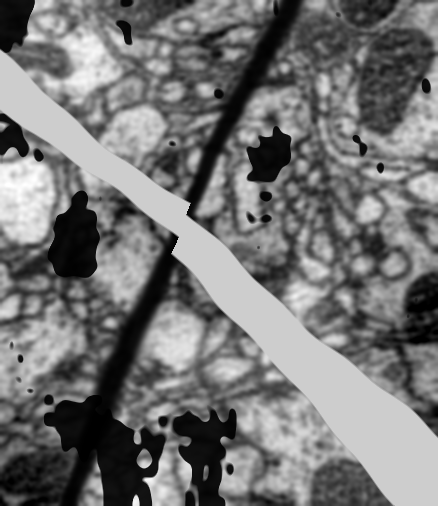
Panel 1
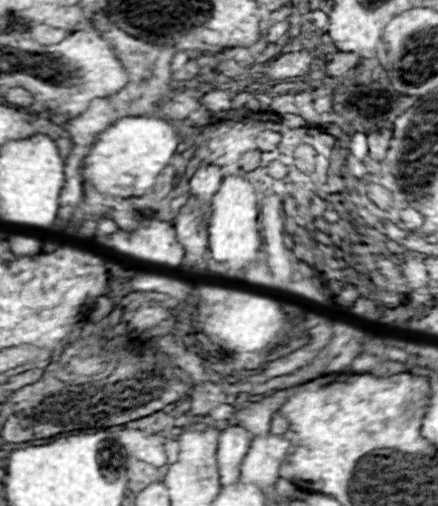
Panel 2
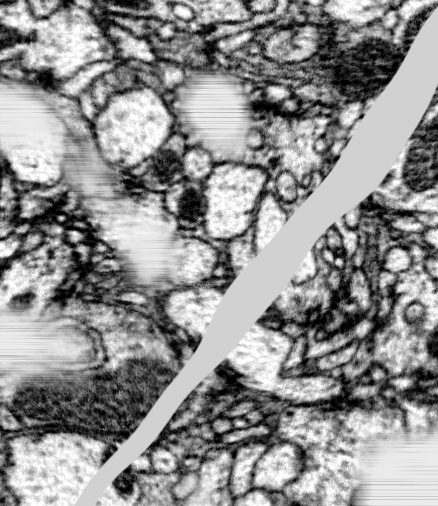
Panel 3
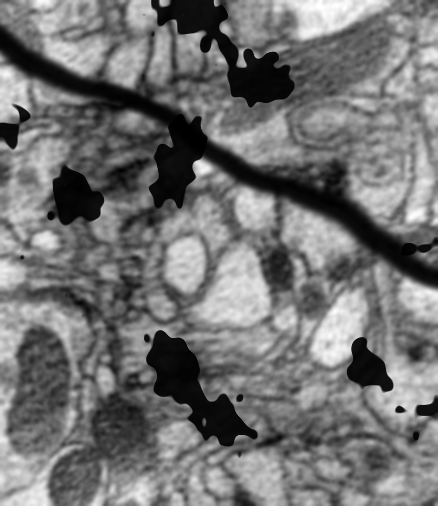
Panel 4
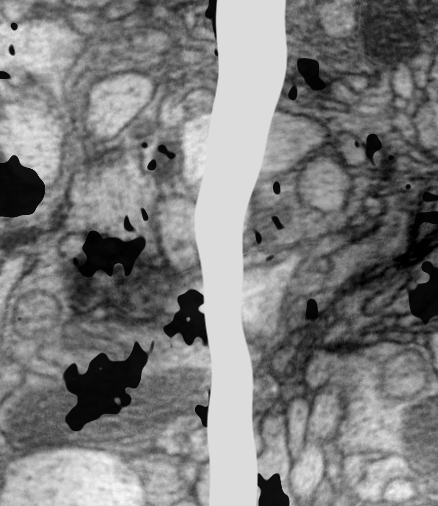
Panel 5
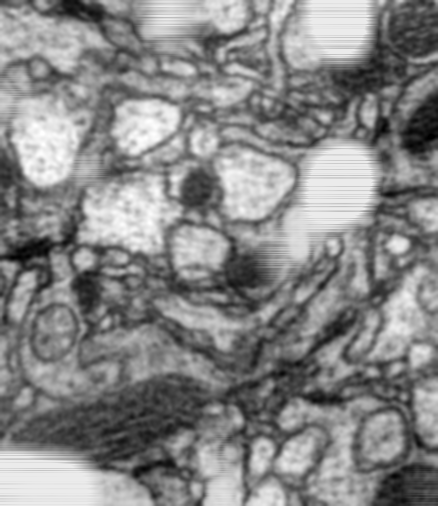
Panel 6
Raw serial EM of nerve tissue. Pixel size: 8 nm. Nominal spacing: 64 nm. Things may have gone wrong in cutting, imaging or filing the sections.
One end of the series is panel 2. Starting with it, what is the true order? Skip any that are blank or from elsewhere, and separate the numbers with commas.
2, 1, 3, 4, 5, 6

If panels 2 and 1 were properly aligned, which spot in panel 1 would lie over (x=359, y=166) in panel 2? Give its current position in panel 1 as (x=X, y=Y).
(x=327, y=103)

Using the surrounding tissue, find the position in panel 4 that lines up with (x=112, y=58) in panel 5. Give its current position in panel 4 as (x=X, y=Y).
(x=343, y=381)

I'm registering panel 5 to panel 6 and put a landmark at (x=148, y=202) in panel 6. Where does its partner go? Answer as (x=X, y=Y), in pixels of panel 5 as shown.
(x=127, y=180)

